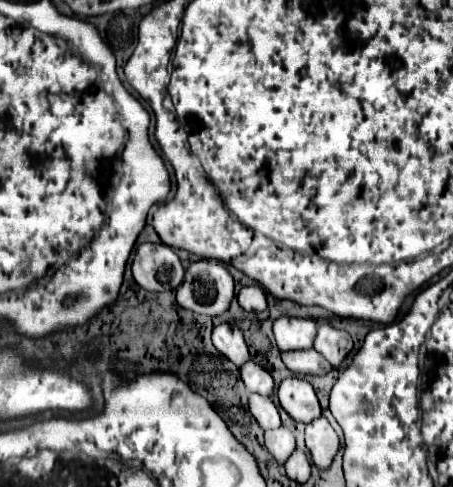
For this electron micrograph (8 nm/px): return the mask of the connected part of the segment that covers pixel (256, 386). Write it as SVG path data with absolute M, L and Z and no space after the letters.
M248 360L246 364L240 366L240 376L242 376L248 392L258 392L258 394L272 396L274 380L272 380L272 376L270 376L260 364L256 364L254 360Z

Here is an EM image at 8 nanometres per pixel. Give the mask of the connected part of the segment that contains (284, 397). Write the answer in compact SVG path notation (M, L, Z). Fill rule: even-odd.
M286 378L278 386L278 398L282 408L298 422L312 422L322 414L312 384L304 378Z

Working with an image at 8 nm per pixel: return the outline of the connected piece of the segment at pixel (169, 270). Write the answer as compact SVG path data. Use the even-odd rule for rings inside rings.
M144 242L136 250L132 274L134 280L148 292L176 290L182 284L184 266L170 246Z

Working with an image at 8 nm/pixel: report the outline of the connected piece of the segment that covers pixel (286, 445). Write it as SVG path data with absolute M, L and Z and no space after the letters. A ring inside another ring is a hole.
M280 426L280 428L276 428L276 430L268 430L266 432L266 448L274 454L274 458L280 462L280 464L284 464L284 460L292 454L292 450L296 448L296 444L294 444L294 434L288 430L288 428L284 428L284 426Z

